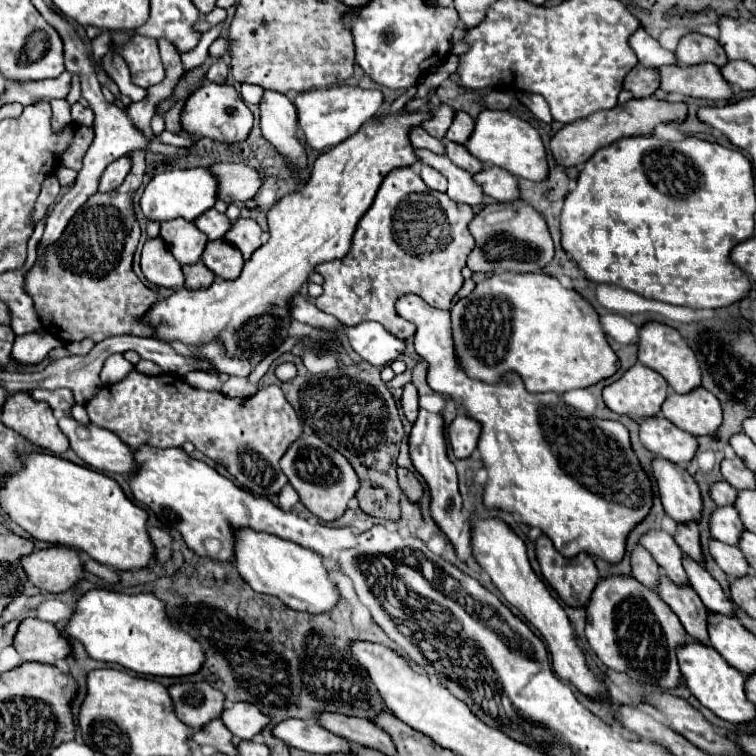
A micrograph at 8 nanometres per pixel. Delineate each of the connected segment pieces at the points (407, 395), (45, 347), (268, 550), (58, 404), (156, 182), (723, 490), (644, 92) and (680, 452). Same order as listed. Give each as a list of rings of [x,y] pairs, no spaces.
[[[407,383],[403,387],[403,397],[401,397],[401,403],[403,403],[403,411],[405,411],[405,417],[407,421],[415,421],[417,419],[417,413],[419,413],[419,405],[417,405],[417,389],[413,383]]]
[[[27,333],[27,335],[19,335],[15,337],[13,343],[13,351],[11,357],[15,363],[19,365],[37,365],[41,363],[47,353],[55,347],[63,345],[63,341],[55,339],[53,335],[37,335],[37,333]]]
[[[249,527],[237,529],[233,561],[239,575],[251,585],[251,589],[255,589],[257,593],[269,593],[279,597],[295,611],[325,613],[333,609],[339,601],[339,591],[329,581],[321,557],[293,541],[285,541],[269,533],[259,533]]]
[[[33,389],[29,391],[29,395],[35,399],[35,401],[45,401],[49,403],[51,409],[61,409],[65,413],[69,413],[71,405],[75,403],[73,401],[73,393],[69,389],[57,389],[57,391],[45,391],[45,389]]]
[[[175,169],[175,171],[159,173],[149,181],[149,185],[145,187],[145,193],[141,197],[141,209],[149,221],[169,221],[169,219],[177,219],[177,217],[195,221],[201,213],[211,209],[215,205],[215,201],[217,201],[217,179],[209,169],[183,169],[183,171]]]
[[[719,481],[711,485],[711,497],[719,507],[725,507],[725,505],[733,507],[737,499],[737,489],[731,487],[727,481]]]
[[[637,63],[629,75],[625,77],[625,85],[627,91],[633,93],[633,97],[647,97],[653,95],[659,89],[659,75],[657,69],[653,67],[645,67],[641,63]]]
[[[647,417],[641,421],[641,443],[661,459],[677,465],[689,463],[697,453],[697,439],[665,417]]]

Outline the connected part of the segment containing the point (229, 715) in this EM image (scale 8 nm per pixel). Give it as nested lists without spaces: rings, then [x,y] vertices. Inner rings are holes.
[[[235,703],[233,707],[223,711],[221,721],[239,739],[253,739],[271,723],[269,715],[261,713],[251,703]]]

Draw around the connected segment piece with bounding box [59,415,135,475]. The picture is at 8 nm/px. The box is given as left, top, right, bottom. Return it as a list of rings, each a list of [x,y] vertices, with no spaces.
[[[71,415],[59,419],[59,429],[71,441],[71,449],[93,469],[129,475],[135,469],[133,453],[127,443],[121,443],[117,435],[105,431],[93,423],[81,425]]]

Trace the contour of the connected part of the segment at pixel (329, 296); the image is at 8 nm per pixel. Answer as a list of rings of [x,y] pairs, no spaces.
[[[411,167],[391,171],[383,179],[373,205],[357,225],[349,255],[315,267],[315,271],[323,277],[323,295],[315,299],[315,305],[323,313],[337,317],[347,327],[355,327],[363,321],[377,321],[399,339],[415,335],[415,327],[411,321],[395,319],[395,301],[401,295],[413,293],[437,309],[451,309],[453,297],[463,287],[461,269],[465,267],[465,261],[475,247],[475,241],[467,229],[473,215],[475,213],[469,205],[455,203],[447,197],[447,193],[431,191],[429,187],[425,187],[423,179]]]

